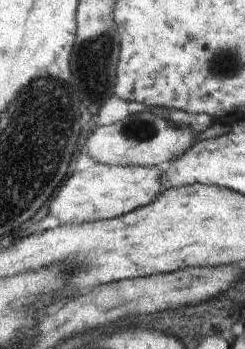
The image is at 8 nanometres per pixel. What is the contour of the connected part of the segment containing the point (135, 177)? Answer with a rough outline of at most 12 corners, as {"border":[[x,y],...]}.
{"border":[[95,162],[49,201],[63,225],[115,218],[166,189],[155,166]]}

